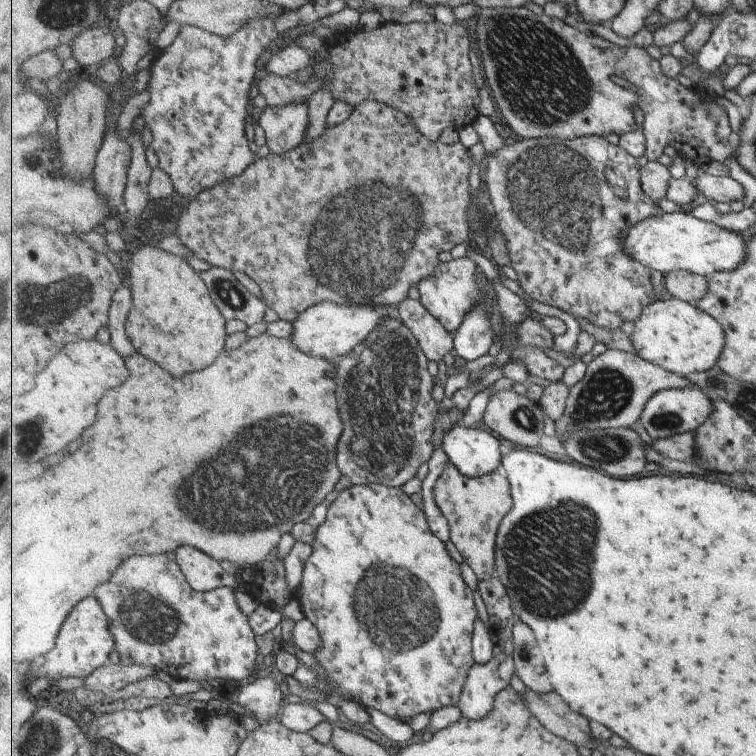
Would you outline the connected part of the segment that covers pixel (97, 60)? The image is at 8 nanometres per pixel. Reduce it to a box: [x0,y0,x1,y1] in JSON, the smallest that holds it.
[69,27,117,72]

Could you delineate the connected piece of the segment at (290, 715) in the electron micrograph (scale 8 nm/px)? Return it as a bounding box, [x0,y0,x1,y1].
[279,702,327,733]

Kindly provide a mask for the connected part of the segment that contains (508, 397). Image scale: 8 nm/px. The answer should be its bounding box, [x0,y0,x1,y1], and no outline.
[483,389,545,448]

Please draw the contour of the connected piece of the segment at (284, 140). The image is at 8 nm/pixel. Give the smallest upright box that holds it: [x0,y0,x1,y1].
[259,102,309,154]

